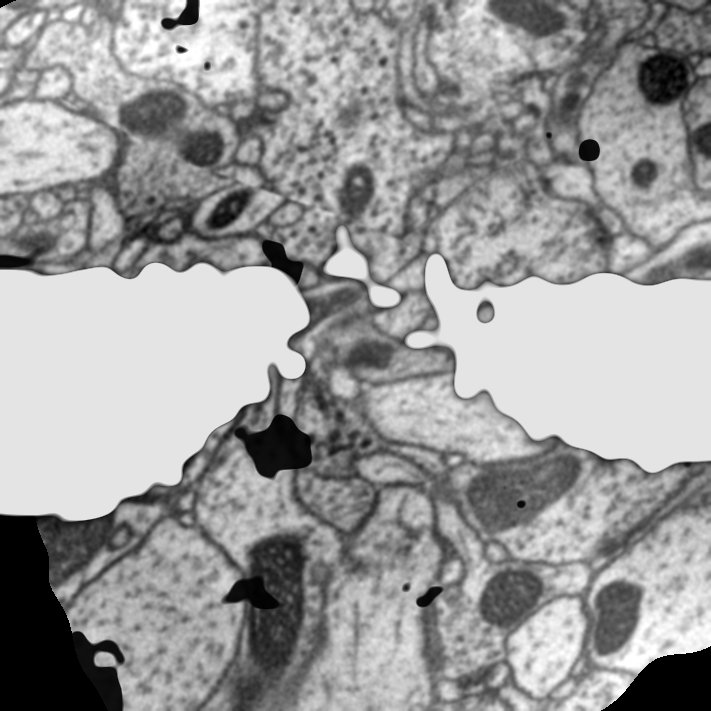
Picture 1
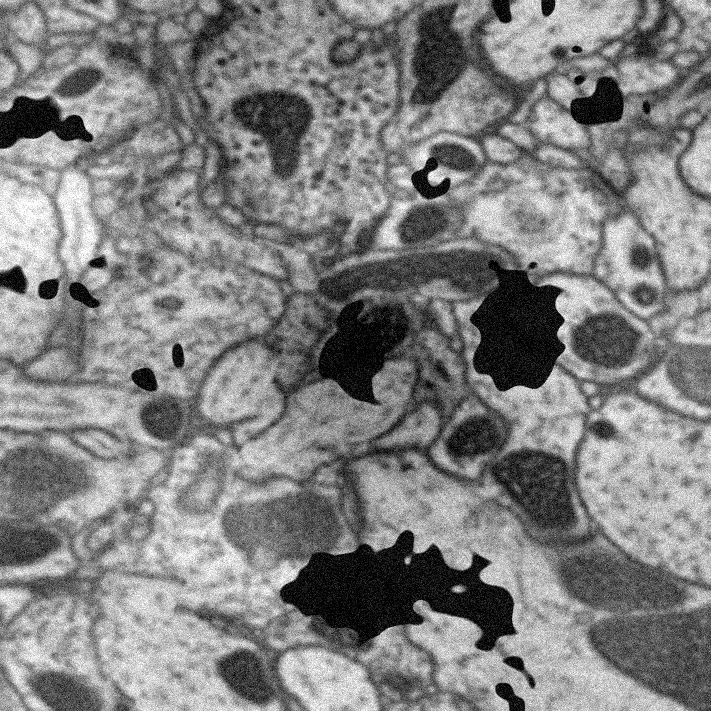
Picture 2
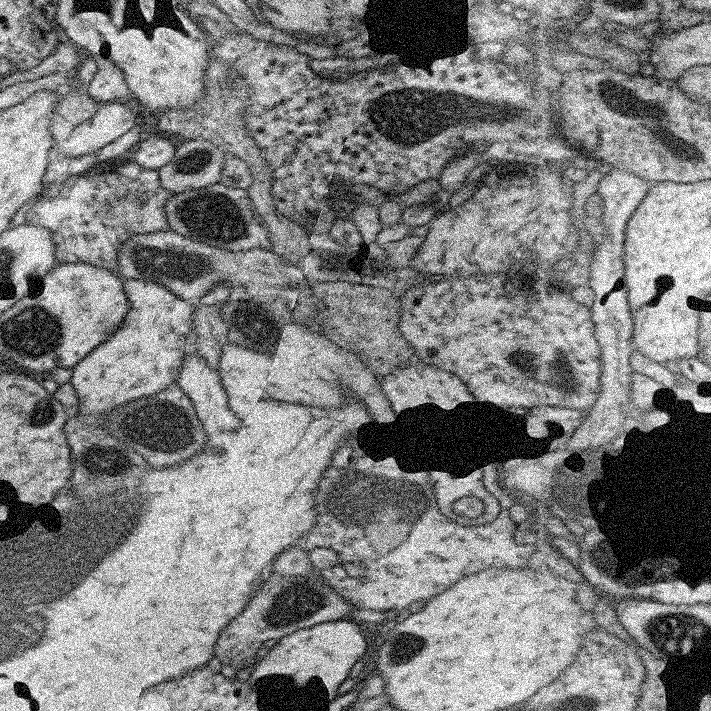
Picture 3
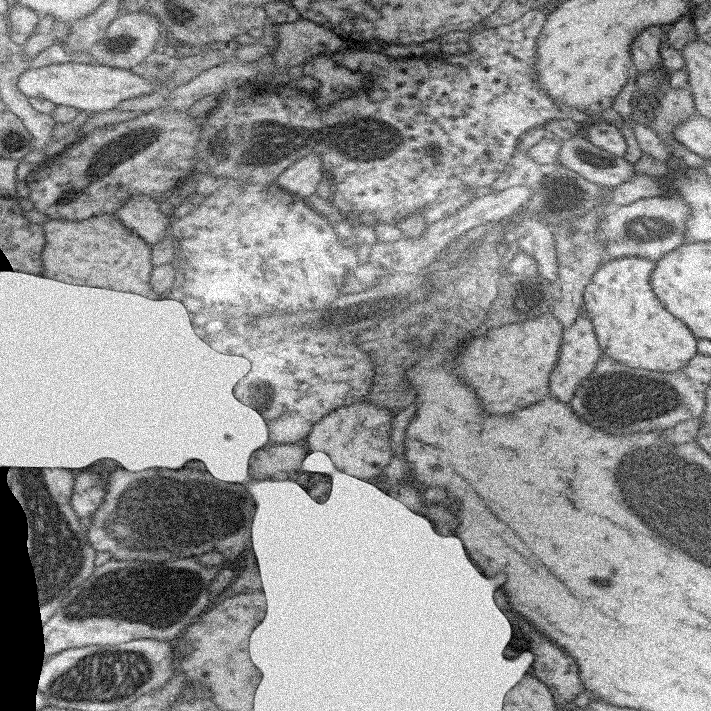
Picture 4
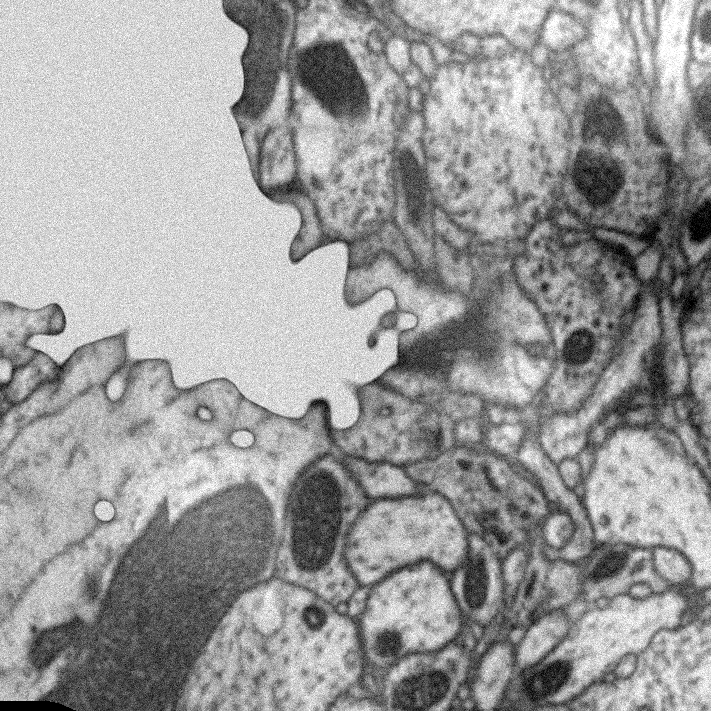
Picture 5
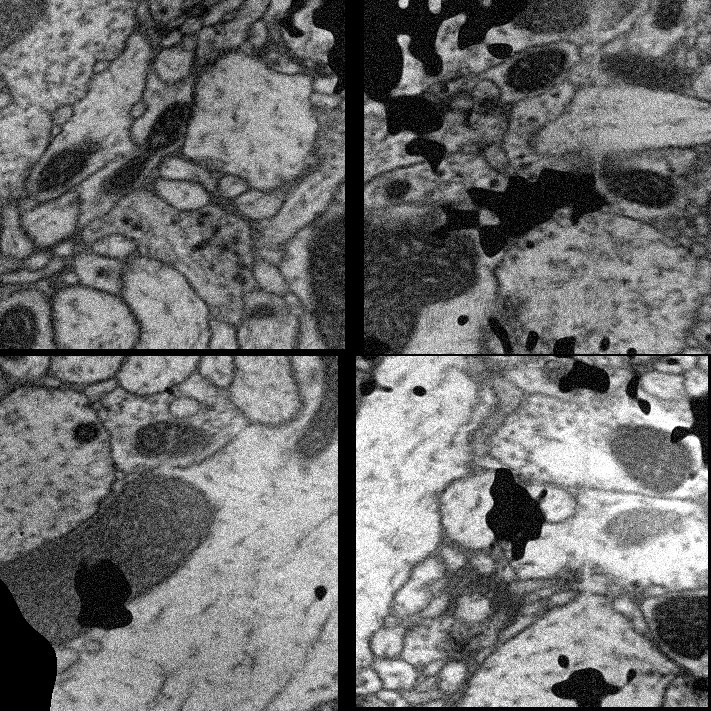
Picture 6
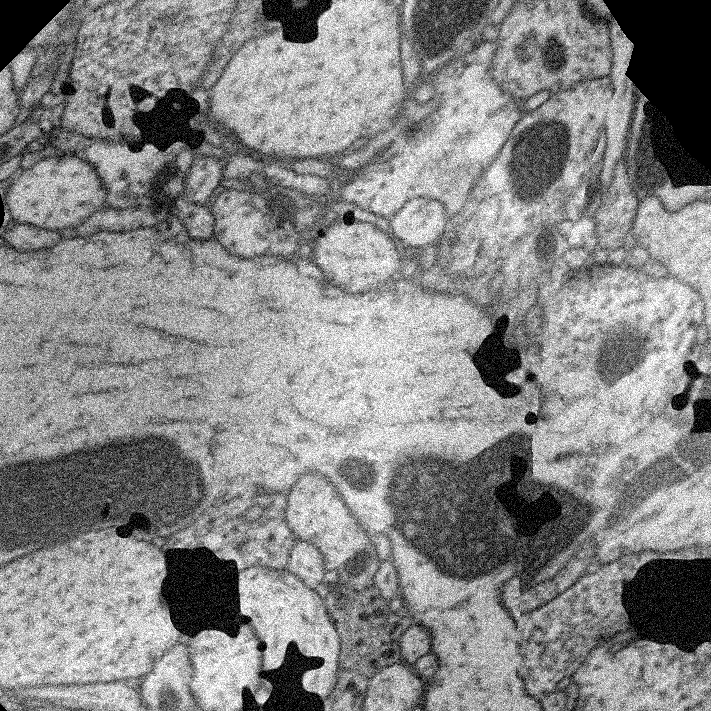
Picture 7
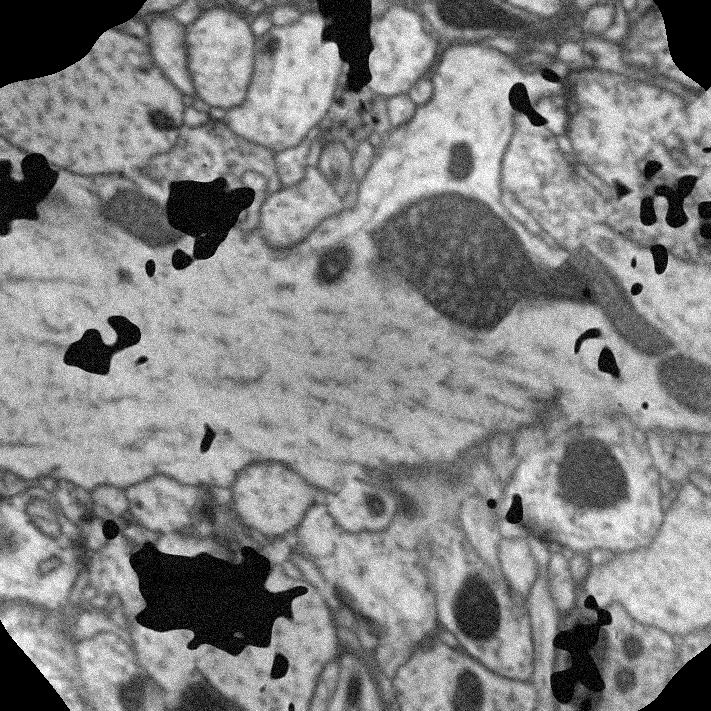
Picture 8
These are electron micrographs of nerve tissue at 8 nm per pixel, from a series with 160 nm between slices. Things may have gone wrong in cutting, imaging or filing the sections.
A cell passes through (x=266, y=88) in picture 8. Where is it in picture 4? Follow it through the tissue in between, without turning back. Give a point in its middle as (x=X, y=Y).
(x=632, y=328)

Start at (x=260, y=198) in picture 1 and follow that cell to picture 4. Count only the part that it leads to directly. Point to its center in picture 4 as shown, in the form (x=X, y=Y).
(x=593, y=163)

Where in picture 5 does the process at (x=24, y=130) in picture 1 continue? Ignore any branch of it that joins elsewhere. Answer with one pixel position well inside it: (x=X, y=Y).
(x=641, y=491)

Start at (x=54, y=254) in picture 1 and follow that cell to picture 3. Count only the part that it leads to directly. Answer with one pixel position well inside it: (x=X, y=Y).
(x=108, y=85)

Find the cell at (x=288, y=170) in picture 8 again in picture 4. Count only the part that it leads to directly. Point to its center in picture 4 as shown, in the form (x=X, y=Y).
(x=580, y=350)

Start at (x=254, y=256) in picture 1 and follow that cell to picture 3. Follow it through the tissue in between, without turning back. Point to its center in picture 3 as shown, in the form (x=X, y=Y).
(x=88, y=216)

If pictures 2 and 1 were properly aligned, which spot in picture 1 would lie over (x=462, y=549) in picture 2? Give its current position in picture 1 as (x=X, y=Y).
(x=370, y=584)

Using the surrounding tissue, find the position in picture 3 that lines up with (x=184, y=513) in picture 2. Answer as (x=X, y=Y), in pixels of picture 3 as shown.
(x=477, y=517)

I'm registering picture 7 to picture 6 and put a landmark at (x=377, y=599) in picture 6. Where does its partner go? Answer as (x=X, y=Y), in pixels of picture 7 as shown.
(x=234, y=271)

